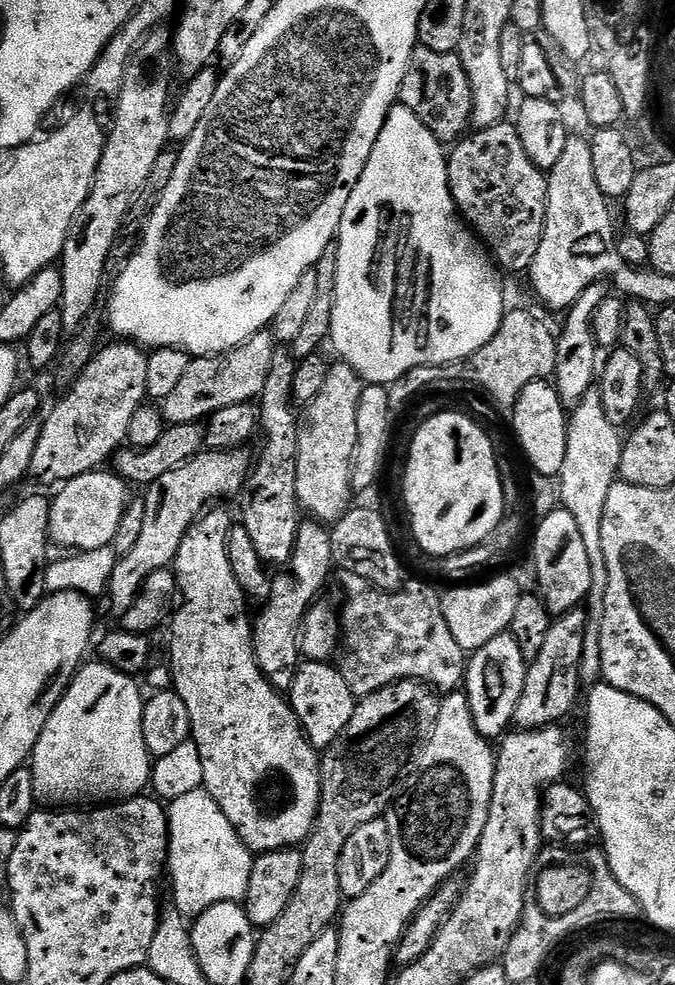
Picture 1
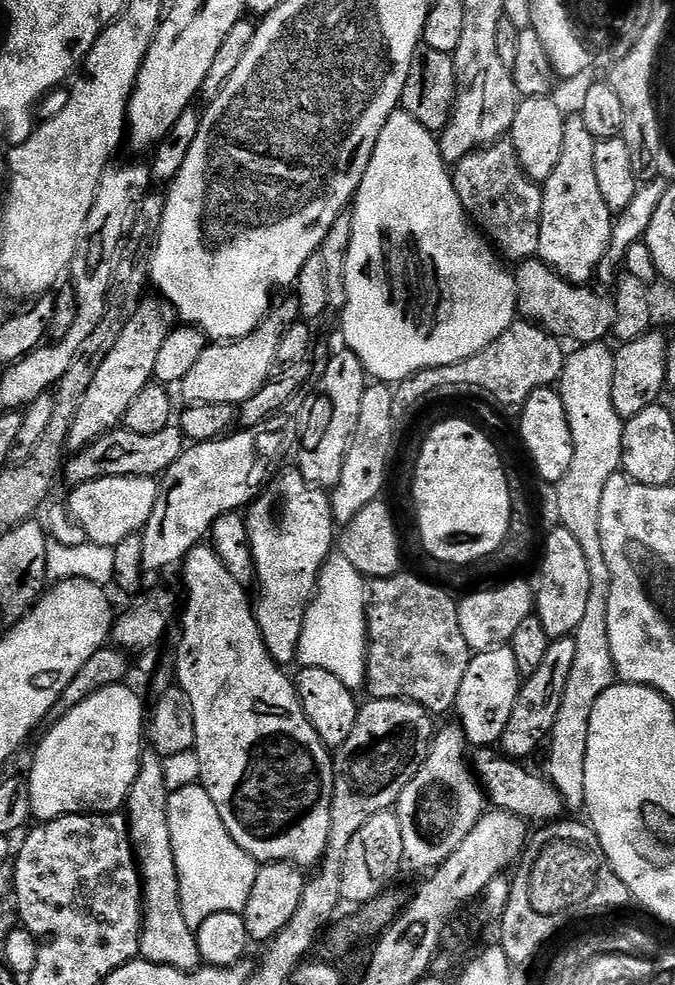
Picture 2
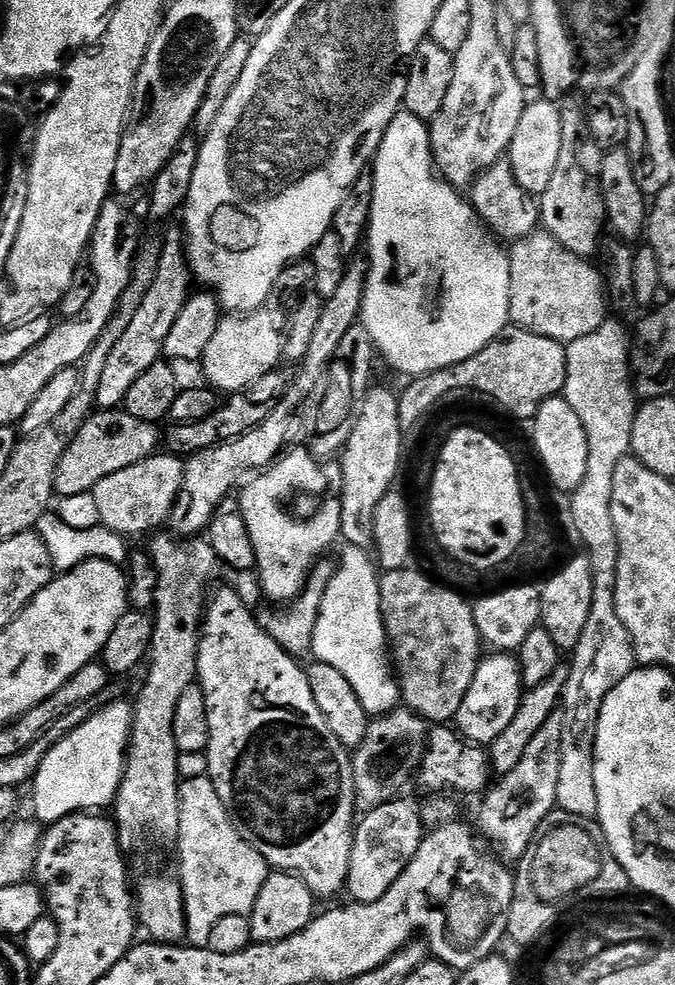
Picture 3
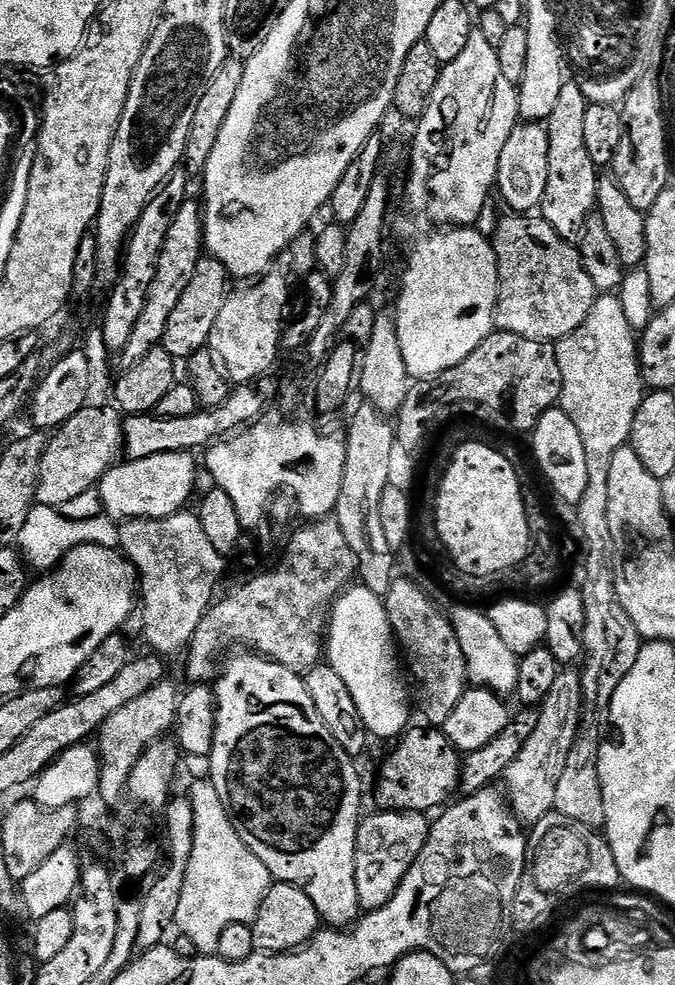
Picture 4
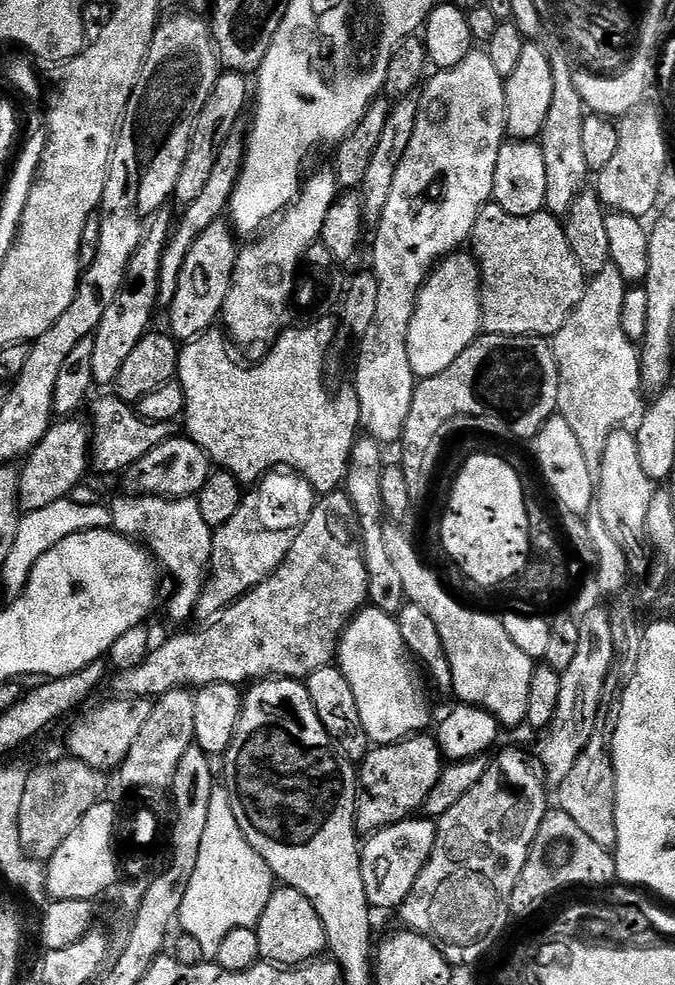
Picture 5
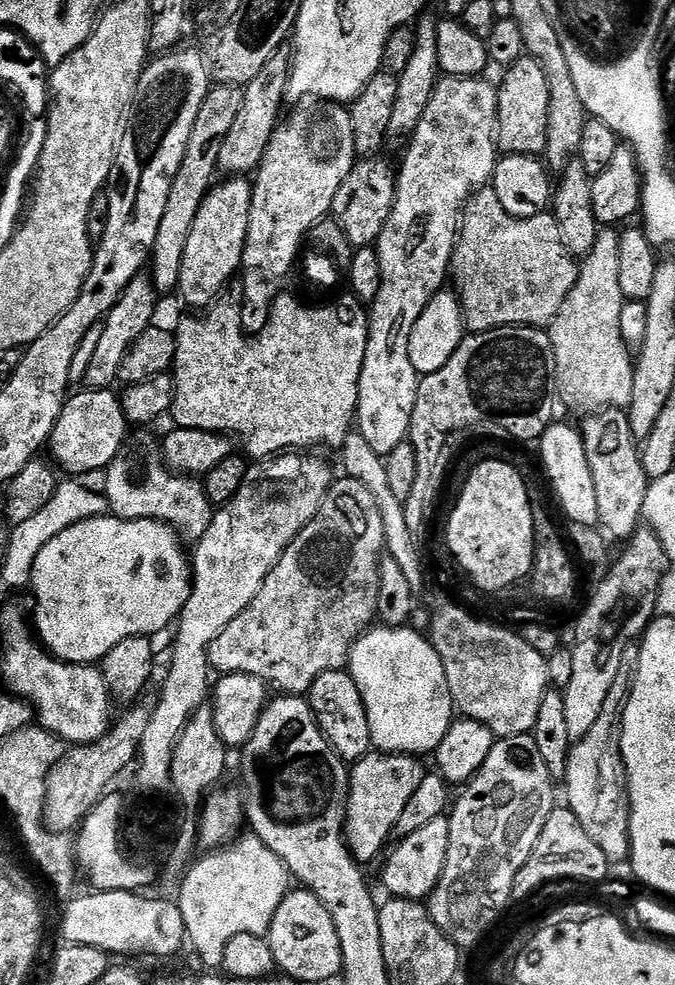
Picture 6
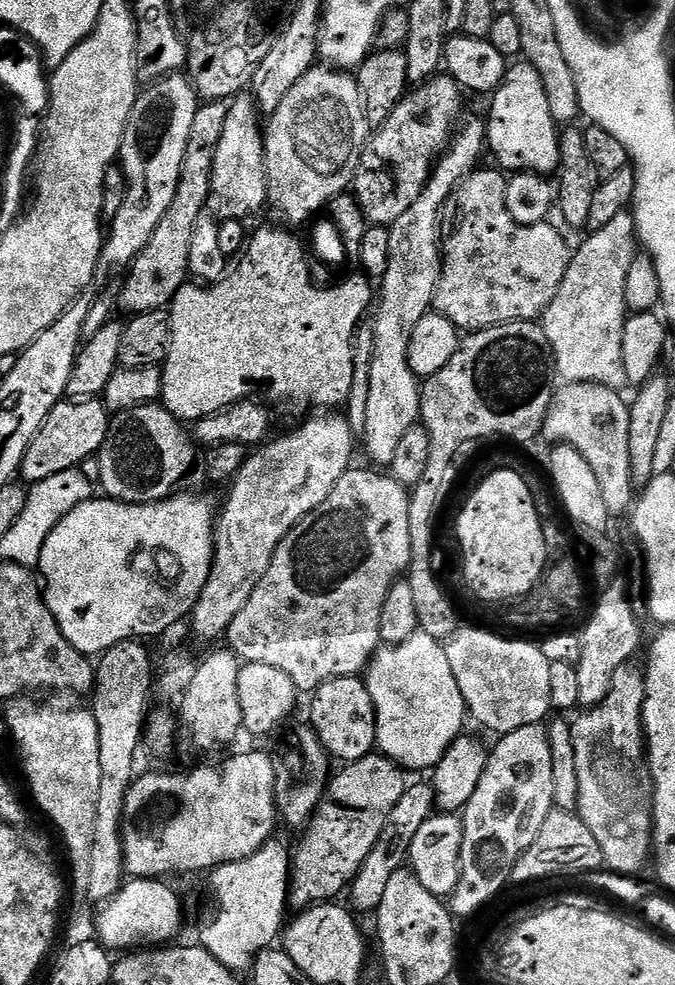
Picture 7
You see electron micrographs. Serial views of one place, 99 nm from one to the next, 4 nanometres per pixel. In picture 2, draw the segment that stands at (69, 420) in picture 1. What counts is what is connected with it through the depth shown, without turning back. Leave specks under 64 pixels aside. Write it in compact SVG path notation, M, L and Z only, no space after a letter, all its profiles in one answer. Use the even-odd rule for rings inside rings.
M151 302L141 304L134 318L126 322L118 342L114 342L110 354L106 354L106 362L98 366L98 374L94 374L94 382L86 386L82 406L78 406L72 424L68 427L66 448L69 453L82 451L98 438L102 438L102 434L113 432L123 425L124 415L126 409L130 407L130 402L134 402L134 398L142 394L147 384L153 383L154 365L159 352L162 351L162 342L166 342L169 331L170 324L164 321L159 306Z

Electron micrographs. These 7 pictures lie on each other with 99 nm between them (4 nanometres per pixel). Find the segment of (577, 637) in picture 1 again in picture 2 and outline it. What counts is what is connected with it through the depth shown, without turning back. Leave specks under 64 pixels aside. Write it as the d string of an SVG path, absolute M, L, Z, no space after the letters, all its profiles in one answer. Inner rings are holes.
M571 638L553 640L542 666L530 674L520 685L520 693L514 702L514 714L506 722L498 748L508 759L517 762L527 761L527 756L536 752L536 747L543 745L551 737L558 710L562 707L562 694L566 694L566 682L570 682L570 670L574 666L574 642Z

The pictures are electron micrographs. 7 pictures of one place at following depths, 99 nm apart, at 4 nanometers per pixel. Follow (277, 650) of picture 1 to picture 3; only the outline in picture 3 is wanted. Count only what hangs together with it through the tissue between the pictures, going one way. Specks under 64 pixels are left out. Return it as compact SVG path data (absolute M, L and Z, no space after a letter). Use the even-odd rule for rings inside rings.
M296 446L241 487L238 499L256 555L260 588L272 606L291 605L303 592L309 572L340 536L340 469L325 466L307 447Z

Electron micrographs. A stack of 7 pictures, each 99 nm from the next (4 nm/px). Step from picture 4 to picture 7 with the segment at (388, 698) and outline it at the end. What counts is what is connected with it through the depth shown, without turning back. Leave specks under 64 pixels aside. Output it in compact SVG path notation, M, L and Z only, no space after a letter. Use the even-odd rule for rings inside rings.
M418 630L406 638L406 642L381 647L366 669L366 683L376 711L376 743L379 751L405 770L435 769L449 746L465 731L464 718L466 720L464 700L451 674L445 645Z

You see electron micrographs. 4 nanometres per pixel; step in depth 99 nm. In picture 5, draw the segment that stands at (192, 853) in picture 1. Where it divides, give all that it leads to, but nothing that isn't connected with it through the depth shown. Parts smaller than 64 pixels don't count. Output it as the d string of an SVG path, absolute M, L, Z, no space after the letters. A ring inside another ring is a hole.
M223 786L213 787L210 794L210 810L206 810L206 831L202 834L202 842L198 846L198 866L194 866L194 878L190 878L190 886L186 886L186 898L182 898L182 906L178 917L179 927L184 927L185 934L208 955L205 957L214 958L218 954L218 946L222 946L222 938L226 938L226 934L230 934L230 930L255 928L257 922L262 918L262 910L266 910L266 902L270 902L273 891L274 877L270 866L266 866L266 862L260 857L258 850L254 850L254 846L250 846L250 842L246 842L246 838L238 826L238 818L234 818L234 810L228 800L228 789Z

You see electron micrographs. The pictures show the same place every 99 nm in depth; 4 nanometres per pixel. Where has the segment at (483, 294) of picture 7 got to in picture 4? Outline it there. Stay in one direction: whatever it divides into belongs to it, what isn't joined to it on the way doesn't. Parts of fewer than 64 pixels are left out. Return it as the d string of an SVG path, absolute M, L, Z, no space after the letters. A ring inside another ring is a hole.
M508 214L508 217L497 226L496 236L493 235L491 241L492 249L496 252L498 270L500 271L500 293L496 299L496 318L494 321L495 327L499 331L518 334L524 341L555 342L566 338L570 334L574 334L574 330L578 330L578 326L582 326L582 322L586 322L586 318L594 306L598 293L594 282L590 278L590 274L584 268L584 263L580 261L579 251L569 241L560 239L559 234L554 230L554 226L550 226L543 218L536 214Z

